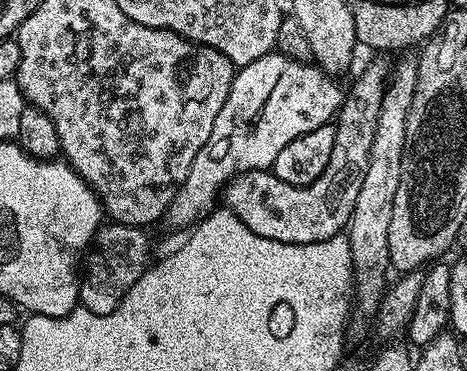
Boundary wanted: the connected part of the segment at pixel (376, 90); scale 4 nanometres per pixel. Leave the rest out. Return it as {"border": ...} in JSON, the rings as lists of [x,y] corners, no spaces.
{"border":[[[375,60],[346,89],[343,104],[339,108],[335,124],[335,141],[333,154],[329,154],[329,162],[323,173],[311,184],[285,184],[278,190],[274,171],[268,176],[247,176],[243,172],[239,176],[239,212],[235,216],[253,230],[253,234],[261,234],[261,238],[269,238],[273,242],[289,242],[290,244],[312,244],[325,242],[329,238],[340,235],[346,229],[353,214],[353,206],[357,206],[357,193],[361,191],[361,181],[365,179],[365,170],[369,166],[369,148],[373,146],[373,130],[377,130],[377,114],[381,110],[381,98],[387,89],[389,64],[383,60]]]}

